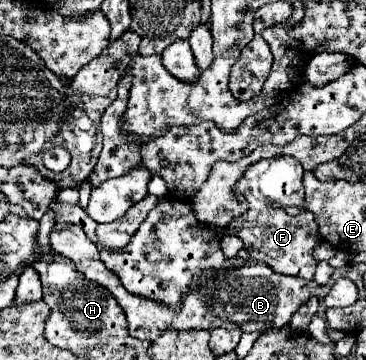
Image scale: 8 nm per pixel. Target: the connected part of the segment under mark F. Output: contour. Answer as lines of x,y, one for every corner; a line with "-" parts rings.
292,156
262,160
246,168
244,176
234,184
234,192
236,194
242,192
246,196
250,210
244,216
236,216
226,230
230,234
236,234
244,242
244,248
248,250
252,260
268,264
278,274
312,280
318,264
312,256
312,250
314,246
320,244
314,214
308,210
300,210
300,214
290,216
282,208
274,206
274,204
296,206
296,208
304,206
302,174
304,174
302,164
298,164
298,160
292,160

